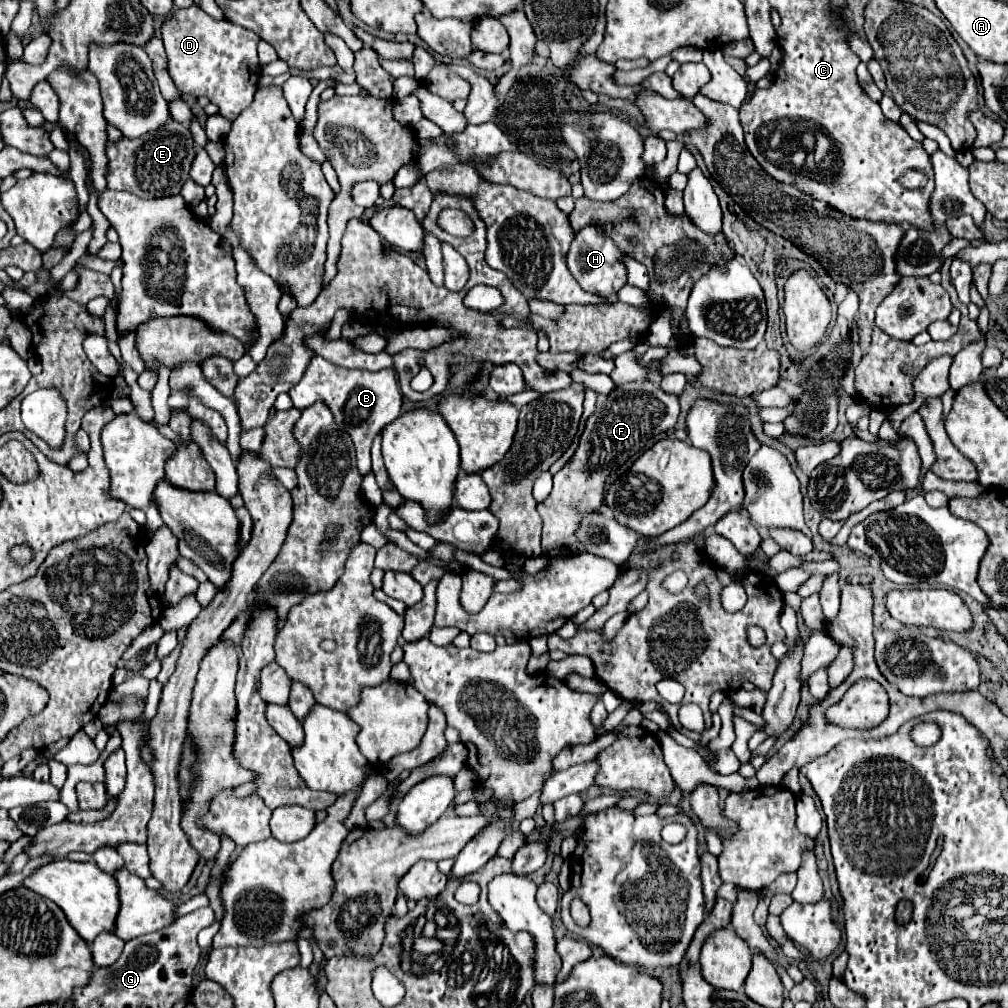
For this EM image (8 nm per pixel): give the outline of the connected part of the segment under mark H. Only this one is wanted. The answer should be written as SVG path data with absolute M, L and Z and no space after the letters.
M584 227L582 231L576 233L576 237L570 245L570 253L568 253L566 261L568 261L570 273L574 275L574 279L578 281L578 285L584 291L590 291L590 293L606 297L606 299L616 299L616 291L622 285L626 285L626 269L618 263L620 255L622 253L616 249L612 239L604 235L602 229Z

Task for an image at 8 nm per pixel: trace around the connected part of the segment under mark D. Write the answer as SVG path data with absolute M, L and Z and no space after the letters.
M196 5L174 11L162 23L160 33L162 33L162 41L168 55L168 71L180 93L188 93L194 97L200 97L200 95L208 97L210 103L214 103L220 109L218 113L230 121L234 121L240 115L240 111L252 103L258 89L258 79L260 79L260 63L256 55L256 43L260 41L260 37L256 33L240 25L234 25L230 21L216 21Z

